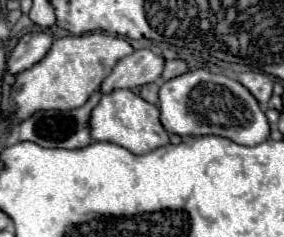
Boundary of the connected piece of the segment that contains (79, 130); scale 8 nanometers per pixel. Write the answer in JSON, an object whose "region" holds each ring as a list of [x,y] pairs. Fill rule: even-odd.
{"region":[[[95,91],[89,97],[89,101],[79,109],[35,113],[35,117],[29,117],[19,125],[19,141],[31,141],[49,149],[87,147],[91,143],[89,115],[99,99],[101,99],[101,93]]]}

